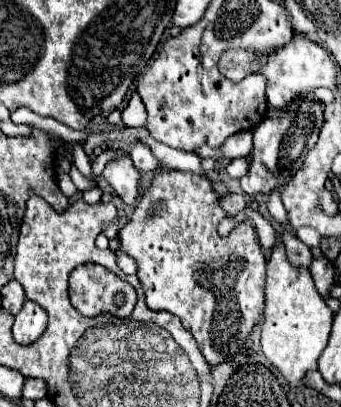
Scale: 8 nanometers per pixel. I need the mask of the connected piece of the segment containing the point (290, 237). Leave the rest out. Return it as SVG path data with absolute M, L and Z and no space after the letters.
M284 231L282 233L282 243L286 247L286 255L288 255L292 265L296 265L296 267L310 267L312 253L292 231Z

